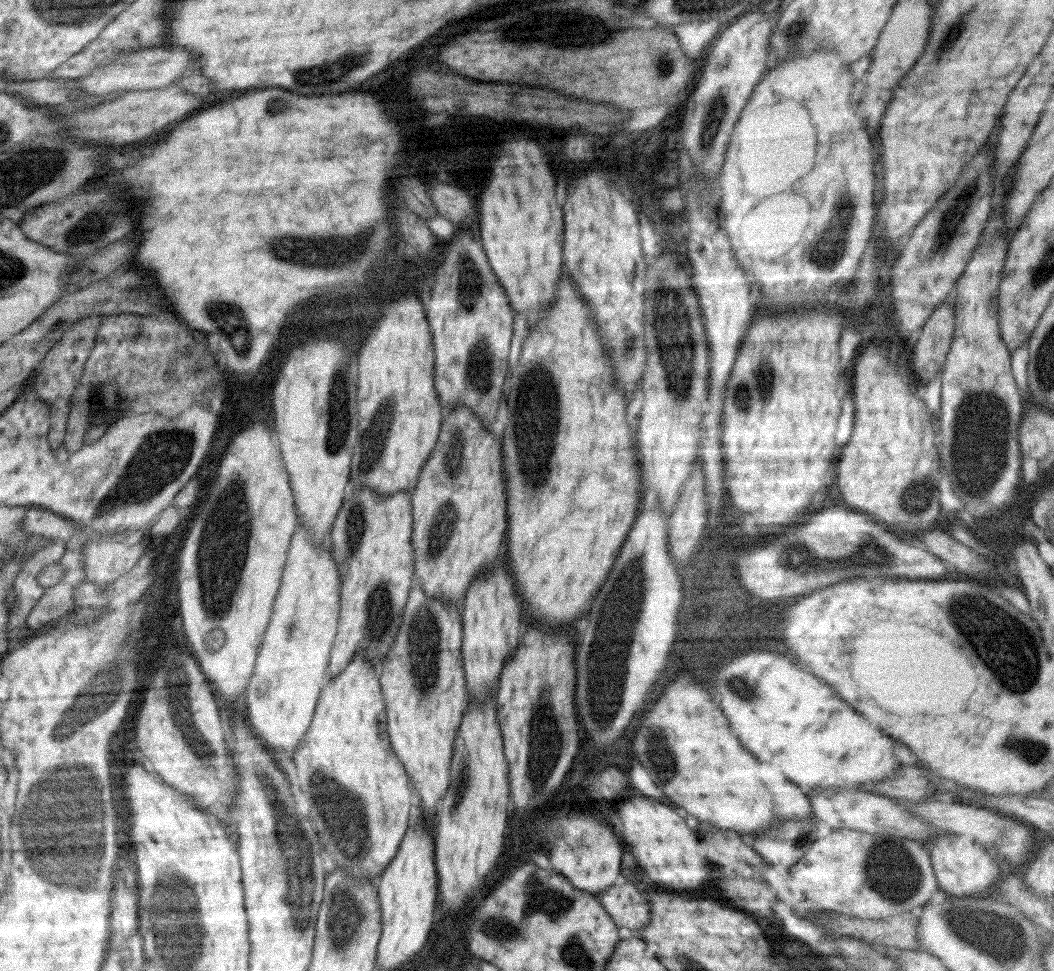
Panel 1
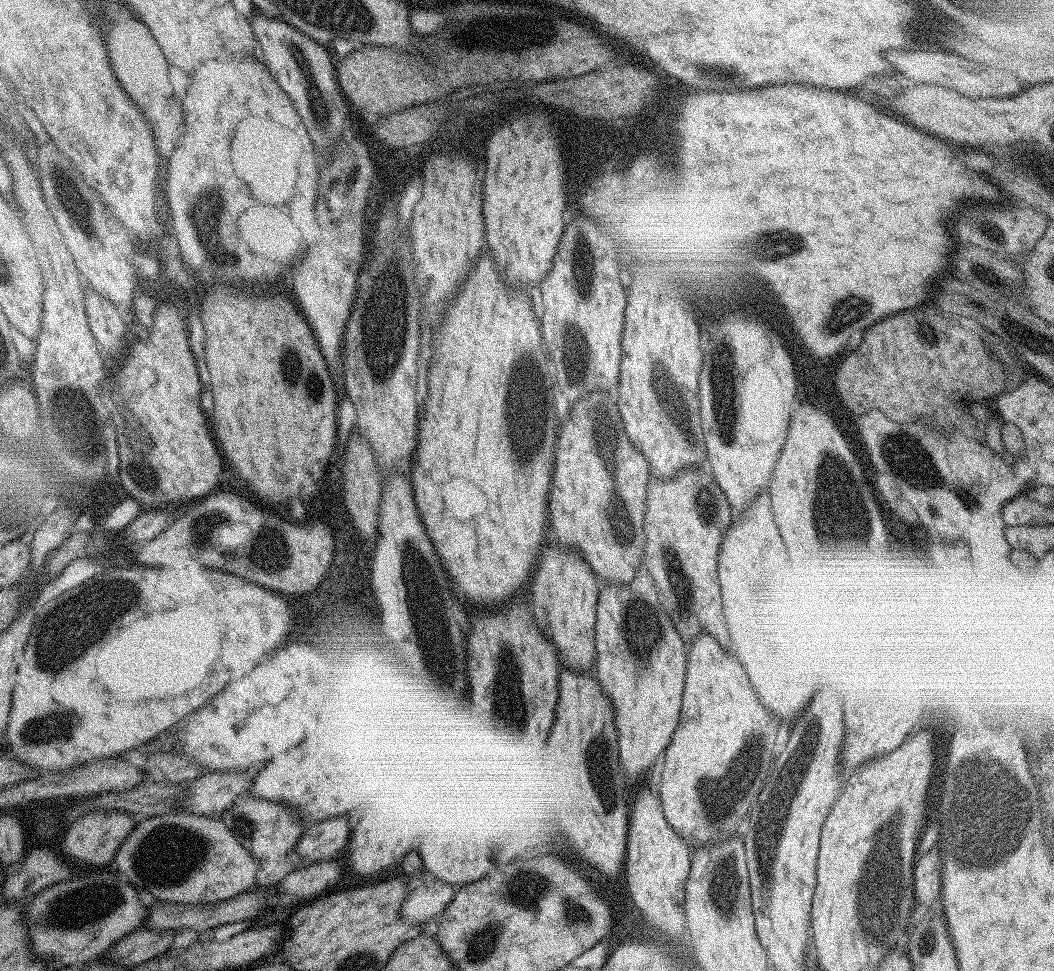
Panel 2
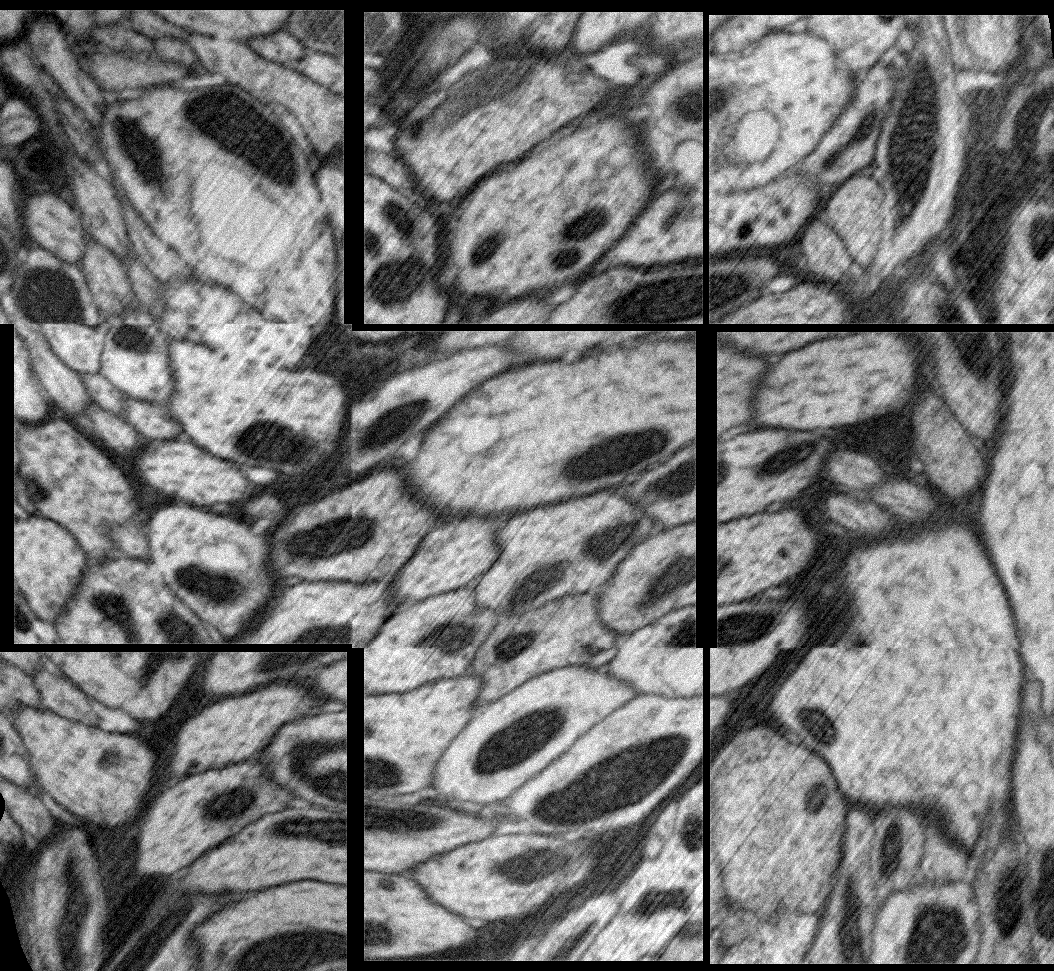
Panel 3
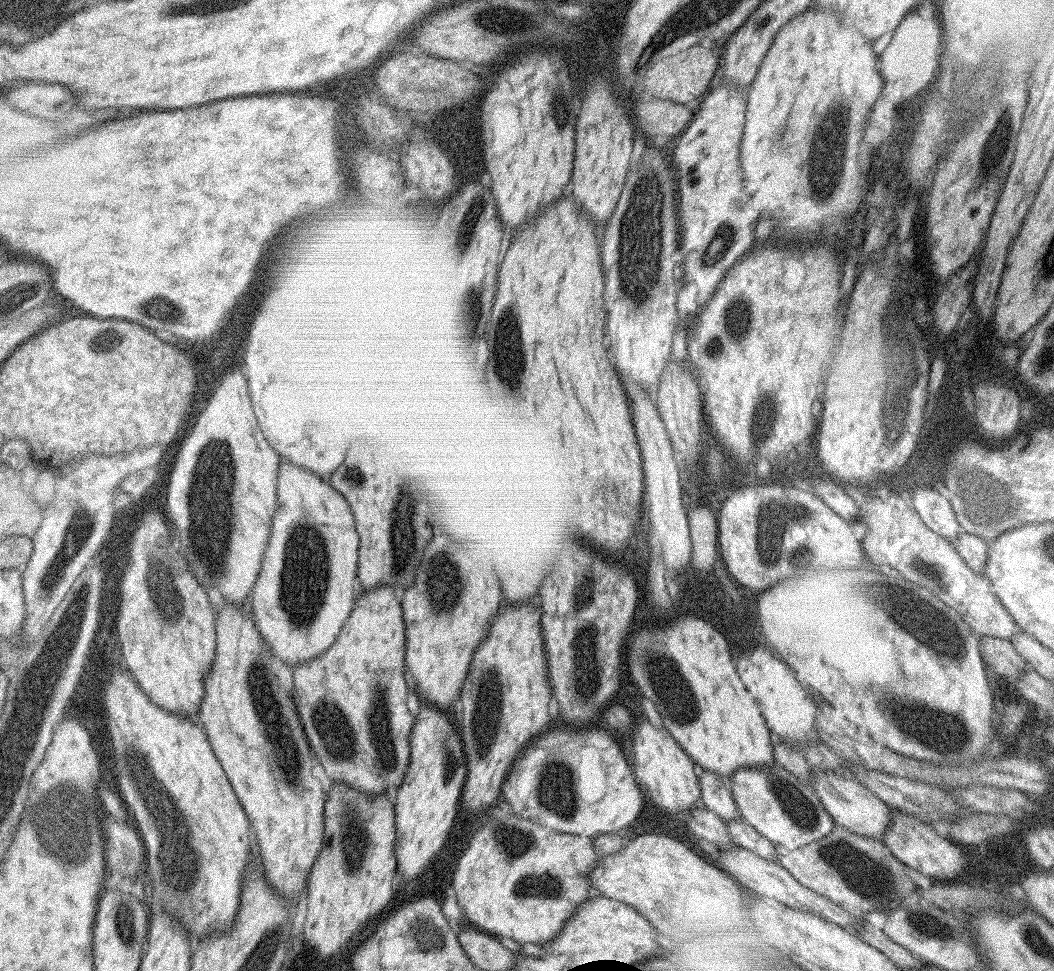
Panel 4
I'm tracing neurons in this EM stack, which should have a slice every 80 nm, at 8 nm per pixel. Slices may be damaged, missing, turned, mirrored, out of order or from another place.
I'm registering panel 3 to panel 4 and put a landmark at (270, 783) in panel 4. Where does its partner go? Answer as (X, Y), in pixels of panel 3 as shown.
(334, 845)

